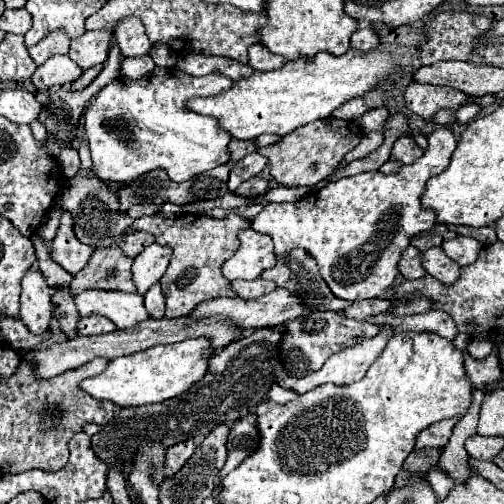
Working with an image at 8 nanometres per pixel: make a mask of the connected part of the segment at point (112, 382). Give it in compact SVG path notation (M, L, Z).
M190 338L170 346L156 346L150 350L142 350L138 354L110 360L102 374L82 380L80 390L84 390L96 400L108 400L120 408L164 402L168 398L180 396L182 392L186 392L186 388L190 388L190 384L206 376L206 364L210 356L212 356L212 348L204 338Z

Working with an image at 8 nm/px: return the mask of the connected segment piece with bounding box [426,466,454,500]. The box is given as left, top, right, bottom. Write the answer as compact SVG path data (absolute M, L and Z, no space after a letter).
M432 466L432 468L426 472L426 480L432 484L432 488L434 488L434 492L438 494L440 500L442 500L444 494L450 492L450 488L454 486L454 480L452 480L446 472L442 472L438 466Z

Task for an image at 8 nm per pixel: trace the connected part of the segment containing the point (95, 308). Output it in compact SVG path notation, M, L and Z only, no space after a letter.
M84 290L76 296L76 308L82 316L102 314L110 318L116 328L134 328L148 318L144 308L144 298L140 294L124 292L102 292L102 290Z

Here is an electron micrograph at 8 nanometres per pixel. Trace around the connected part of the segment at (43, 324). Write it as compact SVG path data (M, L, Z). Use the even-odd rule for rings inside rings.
M30 268L22 278L22 296L20 296L20 320L32 334L42 334L48 330L52 320L52 288L44 284L42 272Z

